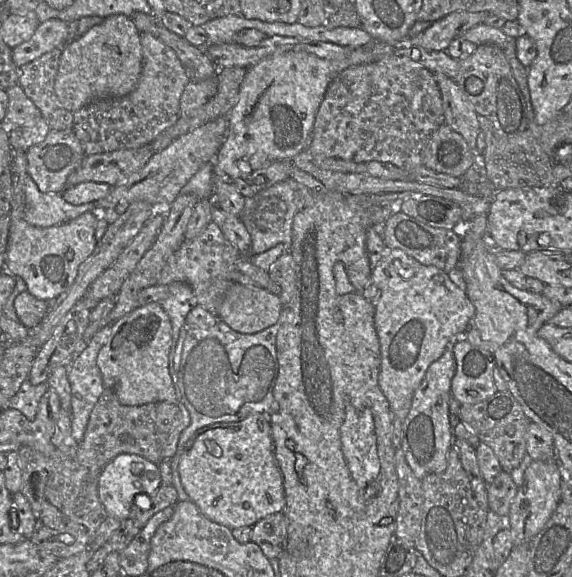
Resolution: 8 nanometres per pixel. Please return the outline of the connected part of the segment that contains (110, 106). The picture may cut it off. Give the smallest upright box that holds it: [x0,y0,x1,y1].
[72,33,189,155]

